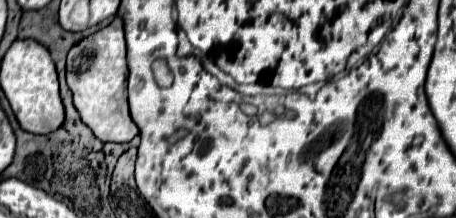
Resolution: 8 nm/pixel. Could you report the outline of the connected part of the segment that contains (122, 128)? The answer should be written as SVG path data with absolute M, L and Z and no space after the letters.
M114 17L114 21L88 37L88 47L94 57L86 71L72 77L68 71L68 87L74 93L74 107L78 109L82 121L92 129L92 133L102 141L128 143L140 131L130 117L128 109L128 65L126 65L126 39L124 39L124 21Z

